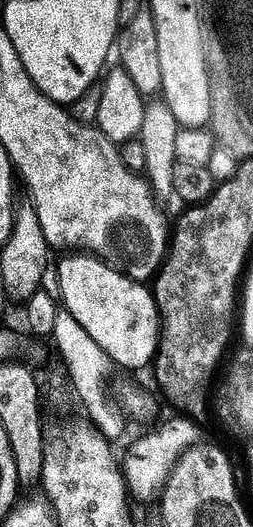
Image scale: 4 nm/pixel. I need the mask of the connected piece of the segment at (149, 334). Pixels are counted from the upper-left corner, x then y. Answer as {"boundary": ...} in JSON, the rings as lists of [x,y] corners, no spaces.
{"boundary":[[[79,252],[67,256],[59,264],[57,276],[59,296],[64,309],[71,314],[70,319],[81,325],[116,367],[149,368],[159,349],[161,327],[154,293],[144,283],[92,254]]]}

